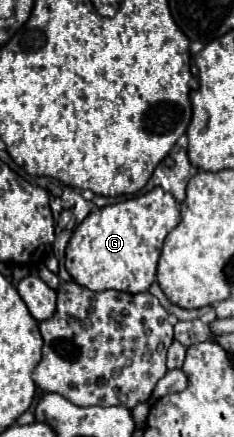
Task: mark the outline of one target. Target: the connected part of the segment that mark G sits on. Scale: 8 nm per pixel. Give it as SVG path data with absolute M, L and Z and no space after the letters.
M160 187L140 197L94 209L76 227L66 247L66 269L78 285L90 291L116 289L124 293L144 293L156 279L164 239L178 223L178 203L172 193Z

